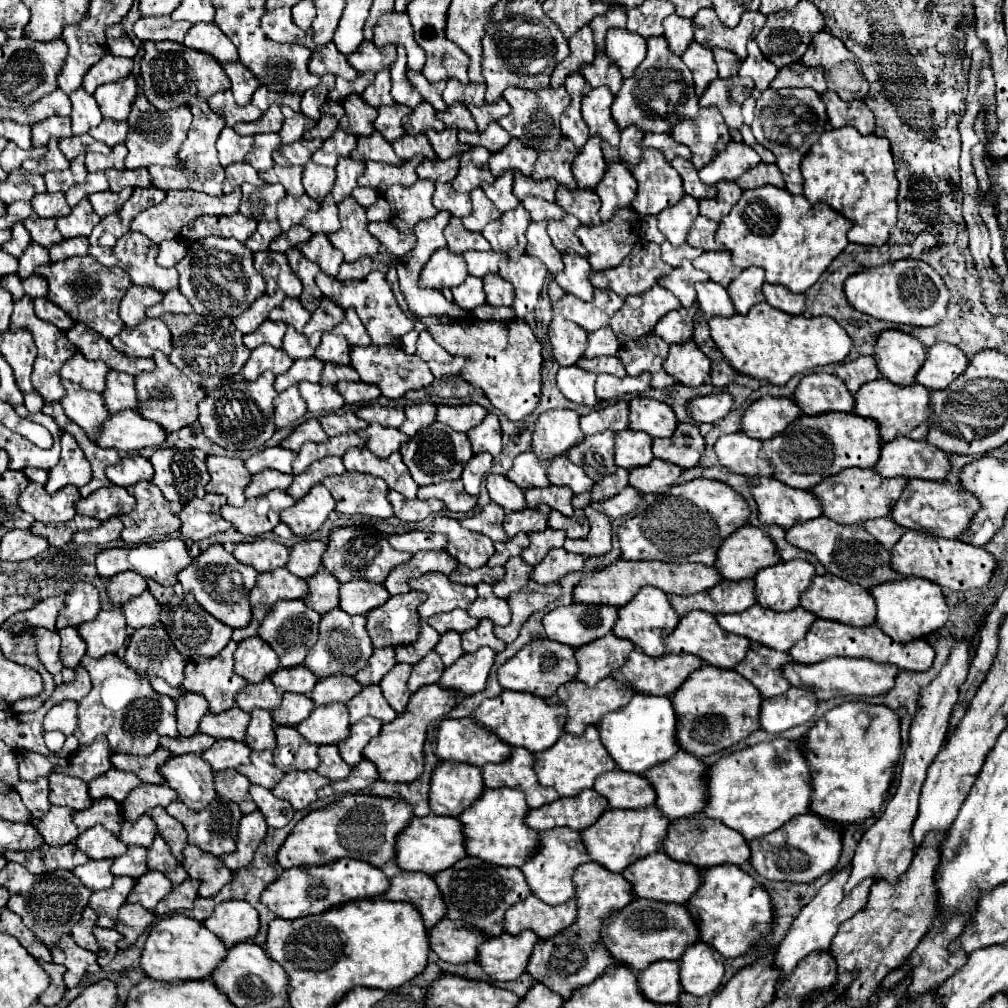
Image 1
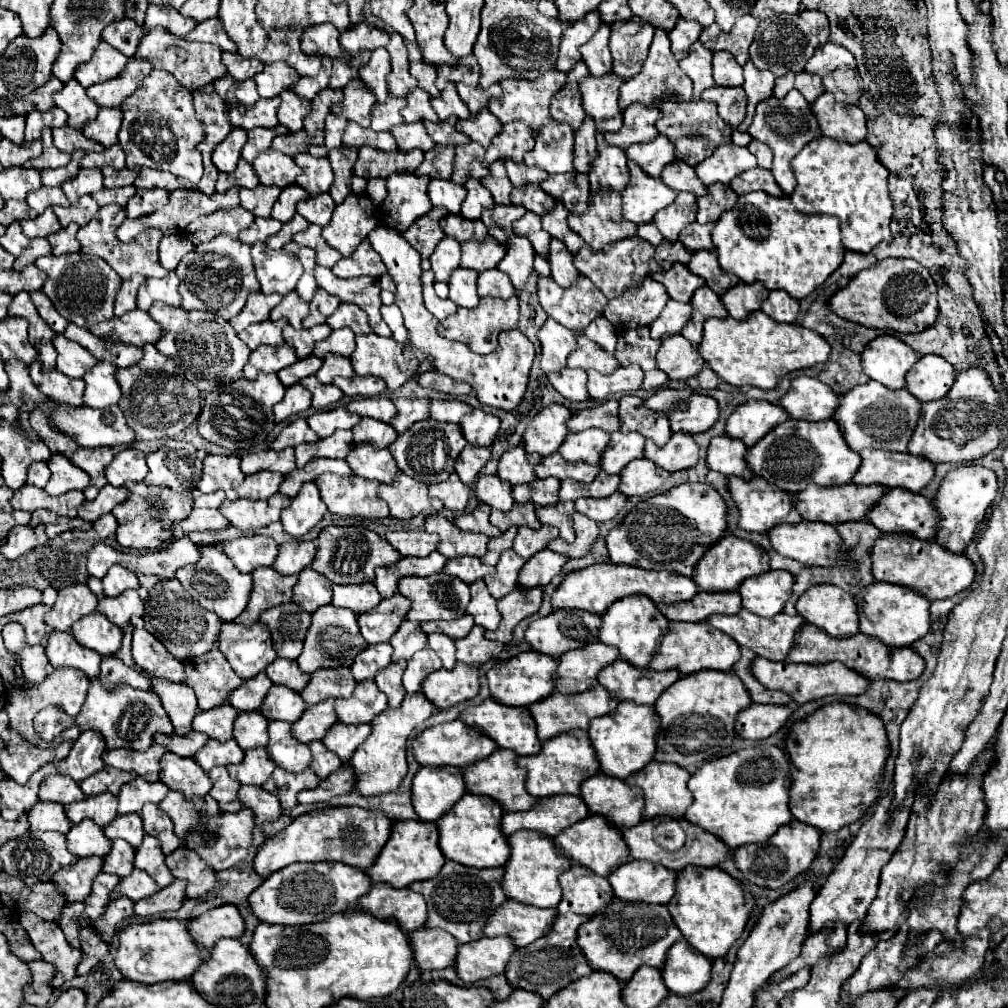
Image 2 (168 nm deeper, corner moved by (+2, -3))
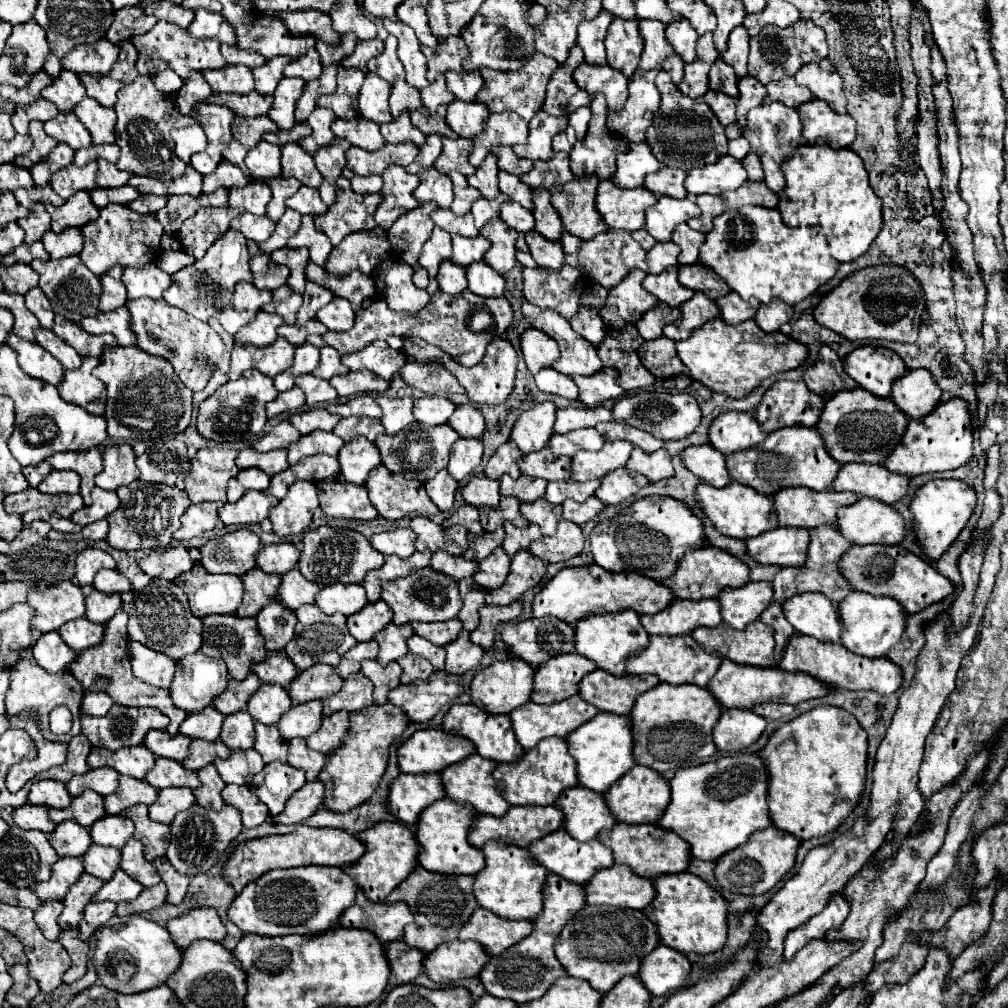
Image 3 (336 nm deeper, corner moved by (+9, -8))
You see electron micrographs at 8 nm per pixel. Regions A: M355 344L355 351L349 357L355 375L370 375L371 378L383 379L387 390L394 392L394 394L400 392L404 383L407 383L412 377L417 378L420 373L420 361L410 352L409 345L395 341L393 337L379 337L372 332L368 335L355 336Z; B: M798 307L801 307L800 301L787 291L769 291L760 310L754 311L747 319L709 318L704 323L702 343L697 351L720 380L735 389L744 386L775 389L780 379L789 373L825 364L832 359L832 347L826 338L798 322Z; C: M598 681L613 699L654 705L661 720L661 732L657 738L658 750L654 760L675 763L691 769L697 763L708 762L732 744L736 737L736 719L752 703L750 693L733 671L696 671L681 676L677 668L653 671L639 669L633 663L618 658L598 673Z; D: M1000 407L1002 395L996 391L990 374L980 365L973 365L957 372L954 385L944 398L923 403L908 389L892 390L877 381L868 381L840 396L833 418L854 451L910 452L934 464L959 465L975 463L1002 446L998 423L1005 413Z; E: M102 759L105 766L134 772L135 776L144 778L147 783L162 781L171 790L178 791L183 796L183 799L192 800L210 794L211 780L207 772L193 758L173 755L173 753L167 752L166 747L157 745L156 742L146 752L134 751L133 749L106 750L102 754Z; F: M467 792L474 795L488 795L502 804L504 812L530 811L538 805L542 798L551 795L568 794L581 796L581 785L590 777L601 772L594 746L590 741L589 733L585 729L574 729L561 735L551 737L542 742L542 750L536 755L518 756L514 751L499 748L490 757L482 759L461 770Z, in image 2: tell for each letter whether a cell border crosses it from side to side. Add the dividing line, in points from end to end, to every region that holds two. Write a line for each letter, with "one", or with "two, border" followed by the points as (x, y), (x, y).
A: one
B: two, border (760, 310), (763, 310), (777, 321), (797, 321)
C: two, border (681, 676), (666, 690), (654, 704)
D: two, border (922, 403), (920, 405), (920, 417), (909, 438), (908, 451)
E: two, border (166, 751), (158, 762), (158, 776), (160, 780)
F: two, border (519, 756), (516, 761), (526, 772), (525, 788), (538, 800)

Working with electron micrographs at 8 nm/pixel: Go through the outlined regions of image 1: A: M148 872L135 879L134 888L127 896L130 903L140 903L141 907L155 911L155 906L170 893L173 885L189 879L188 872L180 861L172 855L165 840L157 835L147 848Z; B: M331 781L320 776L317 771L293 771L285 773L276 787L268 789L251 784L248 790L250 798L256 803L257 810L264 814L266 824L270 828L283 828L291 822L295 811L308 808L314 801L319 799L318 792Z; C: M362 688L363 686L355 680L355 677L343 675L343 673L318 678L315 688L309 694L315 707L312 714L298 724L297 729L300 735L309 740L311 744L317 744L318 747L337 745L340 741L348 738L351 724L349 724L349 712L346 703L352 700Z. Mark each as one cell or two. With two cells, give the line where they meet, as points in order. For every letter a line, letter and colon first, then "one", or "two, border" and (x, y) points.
A: two, border (149, 869), (161, 872), (172, 885)
B: two, border (271, 789), (277, 797), (285, 799), (295, 810)
C: two, border (345, 703), (332, 702), (315, 707)

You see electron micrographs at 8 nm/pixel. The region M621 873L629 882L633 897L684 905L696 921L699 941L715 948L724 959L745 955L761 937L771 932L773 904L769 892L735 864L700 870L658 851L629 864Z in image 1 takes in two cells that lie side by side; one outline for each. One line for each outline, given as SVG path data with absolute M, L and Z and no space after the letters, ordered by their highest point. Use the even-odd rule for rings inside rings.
M663 851L636 860L635 863L629 864L621 873L629 882L633 897L660 902L675 902L675 904L680 905L686 904L690 900L692 894L700 887L701 881L700 869L697 866L676 862Z
M720 864L700 870L700 887L683 904L696 921L699 941L715 948L724 959L736 959L771 932L773 904L769 892L756 878L735 864Z

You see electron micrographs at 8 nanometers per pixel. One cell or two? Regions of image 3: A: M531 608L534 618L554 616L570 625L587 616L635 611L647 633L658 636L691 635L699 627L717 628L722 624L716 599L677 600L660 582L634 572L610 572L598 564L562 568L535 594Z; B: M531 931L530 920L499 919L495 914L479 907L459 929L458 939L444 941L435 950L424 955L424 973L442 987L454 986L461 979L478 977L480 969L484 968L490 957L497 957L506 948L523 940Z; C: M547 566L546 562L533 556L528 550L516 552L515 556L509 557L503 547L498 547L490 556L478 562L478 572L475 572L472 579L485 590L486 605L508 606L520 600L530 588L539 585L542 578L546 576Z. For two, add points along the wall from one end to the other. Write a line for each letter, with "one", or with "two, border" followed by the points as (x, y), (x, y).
A: two, border (674, 600), (660, 611), (653, 614), (645, 613), (640, 615)
B: two, border (457, 939), (473, 939), (490, 956)
C: two, border (511, 557), (507, 575), (502, 583), (495, 588), (485, 591)

